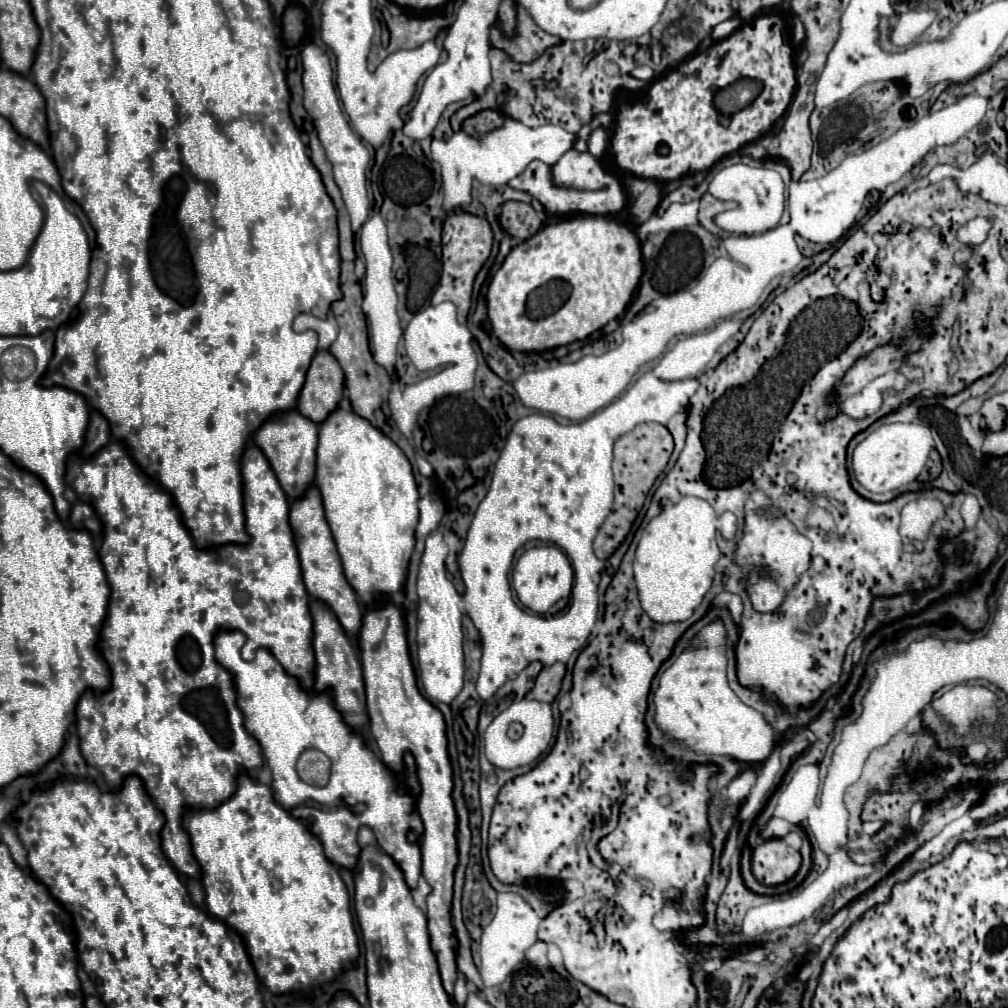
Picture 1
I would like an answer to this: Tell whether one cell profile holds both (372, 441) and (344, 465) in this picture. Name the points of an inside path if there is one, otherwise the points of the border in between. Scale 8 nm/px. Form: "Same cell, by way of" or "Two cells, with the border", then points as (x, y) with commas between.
Same cell, by way of (360, 453)

